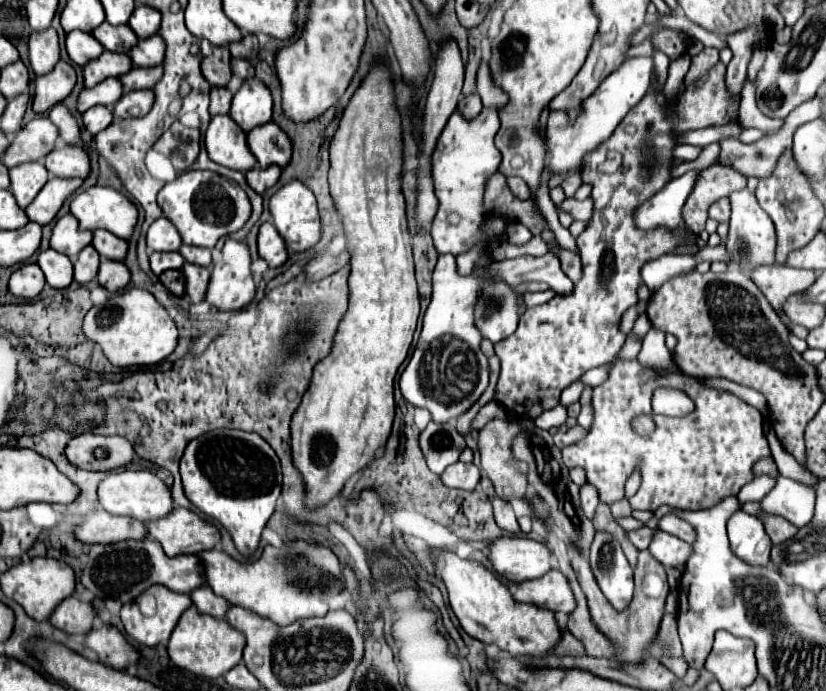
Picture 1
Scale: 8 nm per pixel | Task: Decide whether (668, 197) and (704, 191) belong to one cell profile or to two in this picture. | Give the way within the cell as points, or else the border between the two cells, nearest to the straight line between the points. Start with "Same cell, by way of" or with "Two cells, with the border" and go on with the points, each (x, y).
Two cells, with the border (683, 226), (682, 209), (685, 202), (689, 199), (701, 171)

